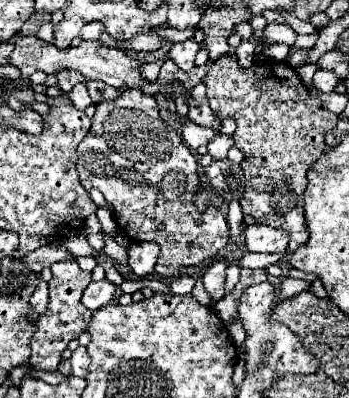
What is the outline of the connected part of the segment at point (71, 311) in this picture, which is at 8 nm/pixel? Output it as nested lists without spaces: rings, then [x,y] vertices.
[[[75,259],[53,263],[51,273],[53,277],[49,281],[49,305],[35,323],[35,333],[31,339],[31,357],[29,357],[31,367],[43,369],[43,371],[57,371],[61,353],[67,349],[67,343],[71,339],[77,339],[87,329],[89,319],[93,315],[81,303],[81,295],[85,287],[91,283],[91,273],[83,271]]]

